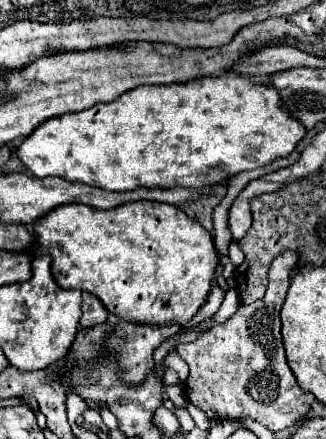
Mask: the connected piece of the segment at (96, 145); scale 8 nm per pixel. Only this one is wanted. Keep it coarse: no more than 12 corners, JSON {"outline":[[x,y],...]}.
{"outline":[[225,73],[47,119],[35,177],[201,189],[289,157],[277,89]]}

